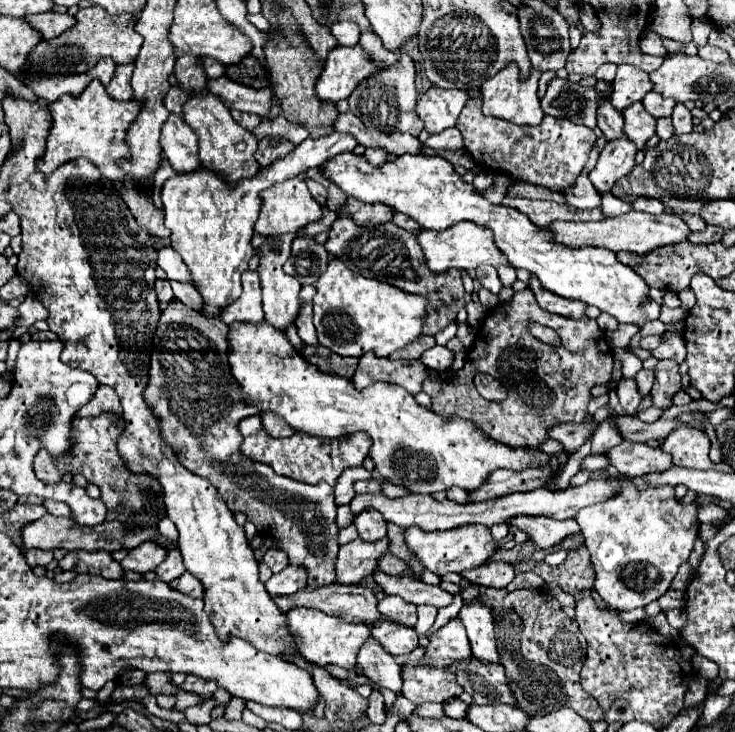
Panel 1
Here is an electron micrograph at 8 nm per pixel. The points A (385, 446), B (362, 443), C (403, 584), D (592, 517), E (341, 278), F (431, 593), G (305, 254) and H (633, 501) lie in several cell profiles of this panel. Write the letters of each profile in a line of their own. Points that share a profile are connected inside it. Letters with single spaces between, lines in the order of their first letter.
A
B
C F
D H
E
G

